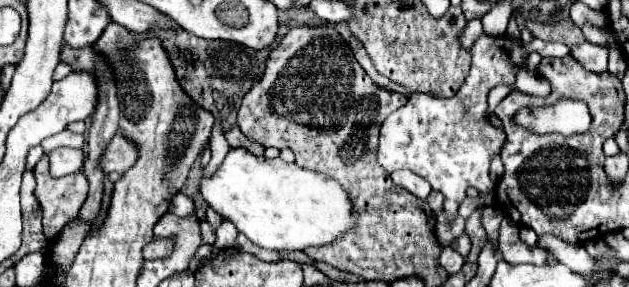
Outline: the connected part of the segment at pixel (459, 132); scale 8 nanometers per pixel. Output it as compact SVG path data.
M481 33L471 47L471 73L453 97L443 99L429 93L411 93L409 101L401 109L393 111L381 125L377 151L379 165L387 173L409 169L427 179L435 191L441 191L445 197L449 225L457 217L457 209L465 199L467 187L475 187L479 193L489 193L489 165L491 159L501 153L505 143L505 131L489 121L487 95L501 83L513 85L519 69L525 67L525 61L533 51L543 58L563 58L570 53L569 47L563 43L547 43L541 39L523 43L507 39L507 35L491 37Z

